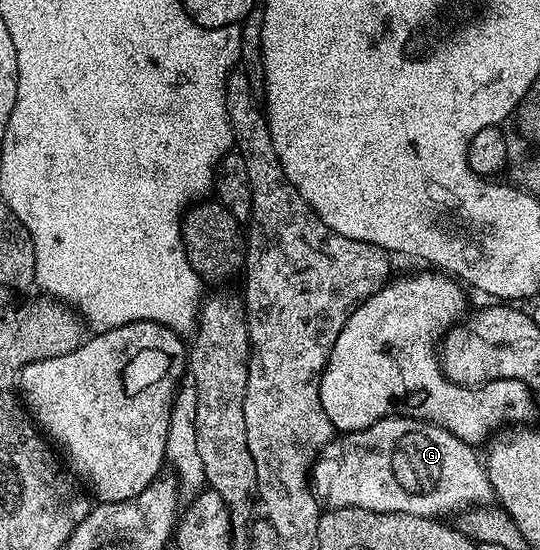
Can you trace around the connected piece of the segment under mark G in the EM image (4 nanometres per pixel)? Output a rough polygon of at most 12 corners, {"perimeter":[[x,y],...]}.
{"perimeter":[[385,417],[327,445],[327,510],[442,519],[495,500],[475,446]]}

